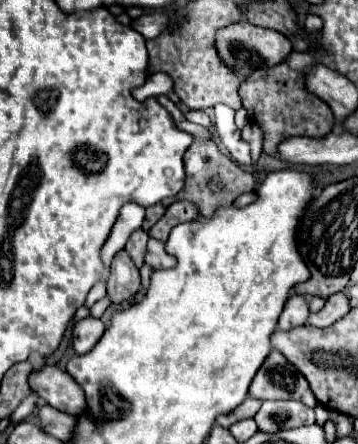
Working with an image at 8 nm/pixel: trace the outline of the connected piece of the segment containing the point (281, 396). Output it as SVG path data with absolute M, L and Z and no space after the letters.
M271 350L257 370L249 386L249 396L257 400L301 400L311 408L315 406L315 396L307 378L277 350Z

